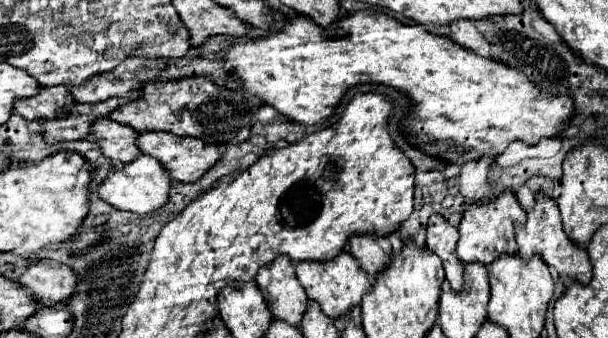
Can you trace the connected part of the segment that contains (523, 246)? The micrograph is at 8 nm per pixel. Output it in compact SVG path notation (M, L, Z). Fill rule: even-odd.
M544 193L536 195L534 207L528 211L528 221L524 225L516 227L516 241L518 241L518 253L522 259L530 259L532 255L540 255L550 267L554 267L562 277L578 279L580 283L590 283L592 279L592 263L584 247L576 245L562 227L560 211L554 197L548 197Z

